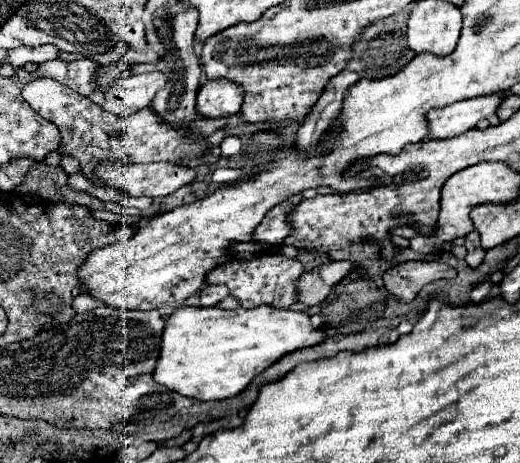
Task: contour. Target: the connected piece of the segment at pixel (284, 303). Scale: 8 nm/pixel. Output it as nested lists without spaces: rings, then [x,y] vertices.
[[[234,253],[220,267],[208,273],[208,283],[224,283],[230,289],[230,295],[240,301],[242,307],[272,305],[278,309],[288,309],[298,301],[298,279],[304,273],[304,265],[282,253]]]

